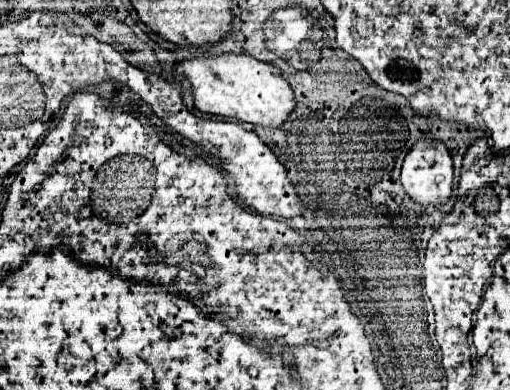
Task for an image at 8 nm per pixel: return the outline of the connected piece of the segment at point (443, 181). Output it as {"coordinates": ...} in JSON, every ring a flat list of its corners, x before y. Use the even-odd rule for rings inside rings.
{"coordinates":[[418,142,412,152,404,158,402,166,402,186,406,194,420,206,444,206,452,196,452,158,444,144]]}

